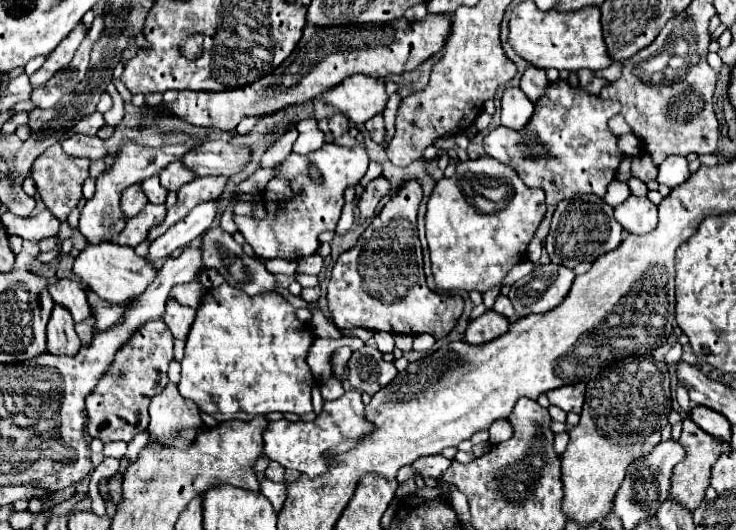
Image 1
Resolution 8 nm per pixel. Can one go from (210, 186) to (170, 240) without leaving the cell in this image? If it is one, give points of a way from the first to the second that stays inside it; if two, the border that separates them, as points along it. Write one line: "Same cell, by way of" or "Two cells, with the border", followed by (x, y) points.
Two cells, with the border (152, 242), (172, 226), (175, 226), (181, 219), (184, 219), (187, 213), (190, 213), (197, 205), (216, 201)

